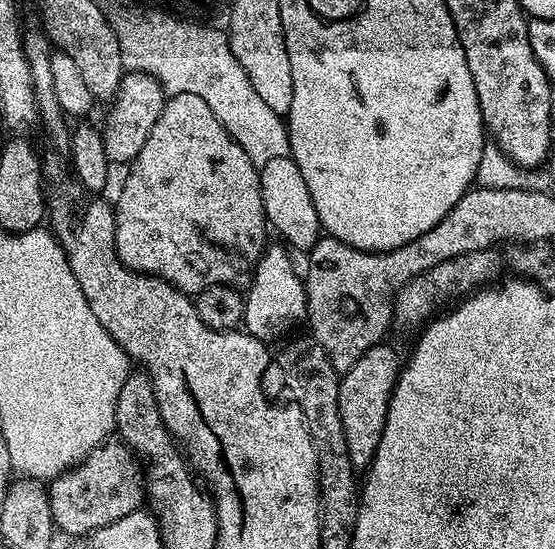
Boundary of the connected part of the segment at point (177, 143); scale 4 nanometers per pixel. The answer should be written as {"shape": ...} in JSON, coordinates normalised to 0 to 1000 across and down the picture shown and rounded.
{"shape":[[[346,168],[330,171],[308,171],[299,180],[299,193],[288,204],[288,219],[274,226],[274,240],[267,240],[267,255],[259,255],[259,270],[232,297],[234,319],[220,332],[220,348],[213,353],[213,368],[204,370],[205,379],[205,455],[213,461],[213,470],[232,490],[243,492],[249,499],[270,499],[277,506],[294,506],[297,514],[308,514],[319,528],[332,536],[355,539],[362,528],[371,528],[377,521],[422,521],[429,512],[449,508],[454,494],[465,481],[465,468],[483,446],[479,423],[483,424],[483,406],[470,364],[470,328],[467,324],[467,304],[459,302],[454,291],[418,255],[418,248],[382,211],[382,197],[360,182],[360,175],[346,175]]]}

